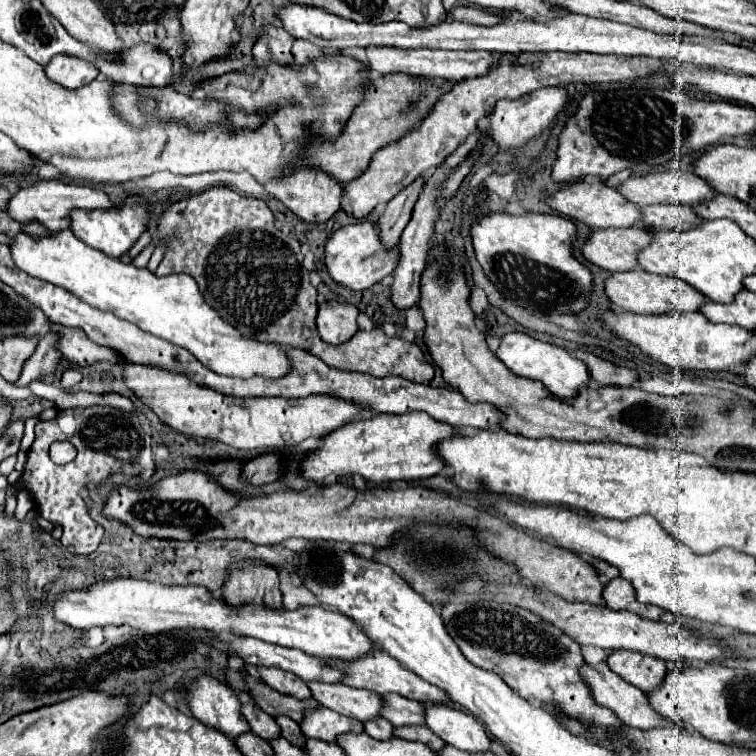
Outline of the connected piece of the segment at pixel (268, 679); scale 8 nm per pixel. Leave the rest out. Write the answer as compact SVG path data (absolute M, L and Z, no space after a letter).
M260 666L258 668L258 674L260 678L274 690L282 692L282 694L288 694L288 696L294 696L298 700L306 700L312 696L312 692L308 690L308 686L292 672L286 672L286 670L280 670L280 668L266 668L266 666Z

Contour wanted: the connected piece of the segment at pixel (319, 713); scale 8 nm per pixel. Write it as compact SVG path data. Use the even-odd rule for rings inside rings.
M328 708L312 710L312 714L308 712L300 728L308 738L316 738L322 742L332 742L332 744L336 744L340 734L362 734L364 732L364 724L356 722L356 718L336 714L334 710L328 710Z

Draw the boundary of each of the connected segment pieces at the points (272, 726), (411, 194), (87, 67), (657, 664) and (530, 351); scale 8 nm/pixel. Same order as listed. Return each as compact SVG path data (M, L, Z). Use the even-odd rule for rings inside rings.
M252 700L242 704L242 714L246 716L252 732L264 740L272 740L272 738L280 738L280 726L276 726L276 720L268 714L264 714L264 710L260 710Z
M416 178L412 184L408 184L402 192L398 192L388 202L386 214L380 218L380 238L384 246L390 248L390 246L396 246L396 242L400 242L400 234L404 226L410 222L410 216L422 186L424 186L424 178Z
M60 54L46 66L46 76L68 90L76 90L92 82L98 76L98 70L86 60Z
M616 650L608 656L608 666L626 682L634 684L642 692L656 690L668 676L664 660L646 656L632 650Z
M510 332L502 338L496 356L506 364L506 368L522 378L530 380L540 380L552 394L560 398L572 398L580 388L584 388L590 382L588 368L584 366L582 360L574 358L570 352L566 352L560 346L540 342L536 338L530 338L524 332Z

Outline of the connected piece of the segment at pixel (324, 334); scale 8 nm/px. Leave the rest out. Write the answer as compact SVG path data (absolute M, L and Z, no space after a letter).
M322 302L318 306L318 316L316 316L320 338L328 344L346 342L358 330L356 316L358 316L358 308L352 304Z

